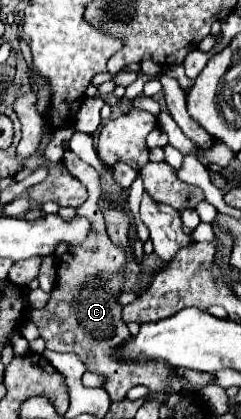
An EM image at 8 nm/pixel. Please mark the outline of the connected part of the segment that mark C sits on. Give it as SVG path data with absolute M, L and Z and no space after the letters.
M67 152L63 156L63 164L67 166L67 170L73 176L77 176L81 180L81 184L89 192L87 202L77 208L77 216L85 216L87 220L93 220L91 232L83 244L71 246L69 252L55 258L57 284L51 292L47 306L41 310L31 310L29 320L39 328L41 338L45 340L49 350L73 352L81 358L81 362L87 366L89 372L103 374L107 378L105 390L109 392L113 402L123 400L127 390L137 386L137 384L147 386L155 392L163 386L163 380L171 370L169 364L149 360L147 364L141 362L141 364L131 366L131 364L117 362L117 358L113 356L115 348L131 338L127 324L121 320L123 306L117 302L119 294L123 292L129 260L125 256L125 248L121 248L119 244L113 244L113 240L109 240L103 212L97 206L97 200L101 196L99 174L93 166L85 164L73 152Z

